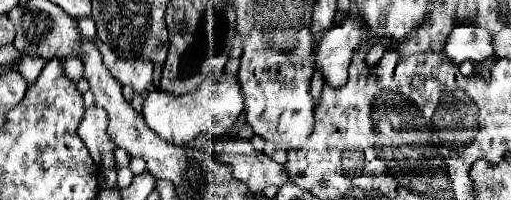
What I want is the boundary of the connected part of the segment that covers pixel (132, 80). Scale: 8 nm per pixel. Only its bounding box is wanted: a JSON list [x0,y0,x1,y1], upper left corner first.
[96,40,152,92]

